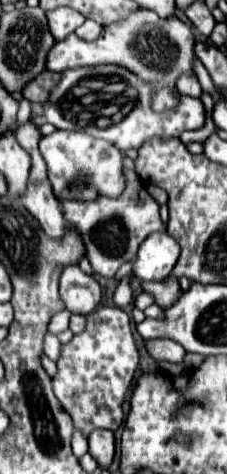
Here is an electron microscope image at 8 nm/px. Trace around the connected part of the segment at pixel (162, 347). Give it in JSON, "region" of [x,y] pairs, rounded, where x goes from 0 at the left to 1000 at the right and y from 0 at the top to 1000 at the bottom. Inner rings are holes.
{"region":[[[753,715],[648,719],[648,741],[683,757],[718,757],[718,762],[753,762],[753,766],[806,766],[815,762],[815,745],[824,745],[789,724],[753,719]]]}

